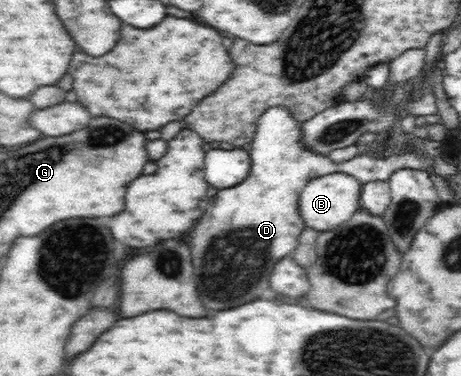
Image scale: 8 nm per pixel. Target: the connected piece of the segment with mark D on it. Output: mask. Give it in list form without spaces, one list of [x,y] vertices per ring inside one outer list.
[[[273,106],[264,111],[260,116],[256,133],[252,142],[248,144],[249,159],[251,165],[248,176],[240,184],[232,188],[220,189],[218,194],[209,201],[207,210],[198,219],[196,228],[189,230],[188,244],[192,250],[192,262],[194,262],[194,276],[198,278],[200,298],[206,308],[212,310],[224,310],[234,308],[246,302],[256,300],[266,288],[269,288],[268,278],[272,274],[273,266],[284,257],[292,255],[297,247],[300,233],[305,229],[305,222],[299,213],[299,198],[303,188],[311,180],[332,174],[335,172],[352,173],[362,183],[370,181],[388,181],[390,175],[399,168],[413,168],[424,172],[434,172],[434,160],[443,156],[444,144],[440,141],[432,141],[427,138],[421,148],[421,155],[415,153],[398,154],[386,158],[369,157],[359,155],[355,160],[335,163],[323,153],[317,153],[303,140],[303,122],[294,116],[294,110],[287,106]]]

